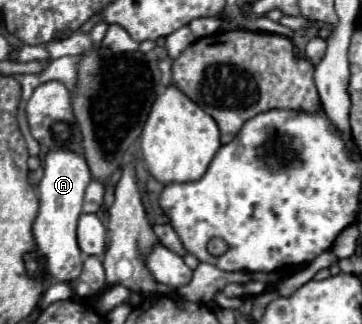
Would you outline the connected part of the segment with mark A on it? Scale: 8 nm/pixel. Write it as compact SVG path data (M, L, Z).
M49 150L43 158L43 180L39 182L39 214L33 224L37 254L27 254L25 264L31 276L39 274L37 256L45 258L45 270L53 280L75 282L83 270L83 258L77 244L77 220L83 208L85 188L91 182L91 172L85 158L71 150Z

